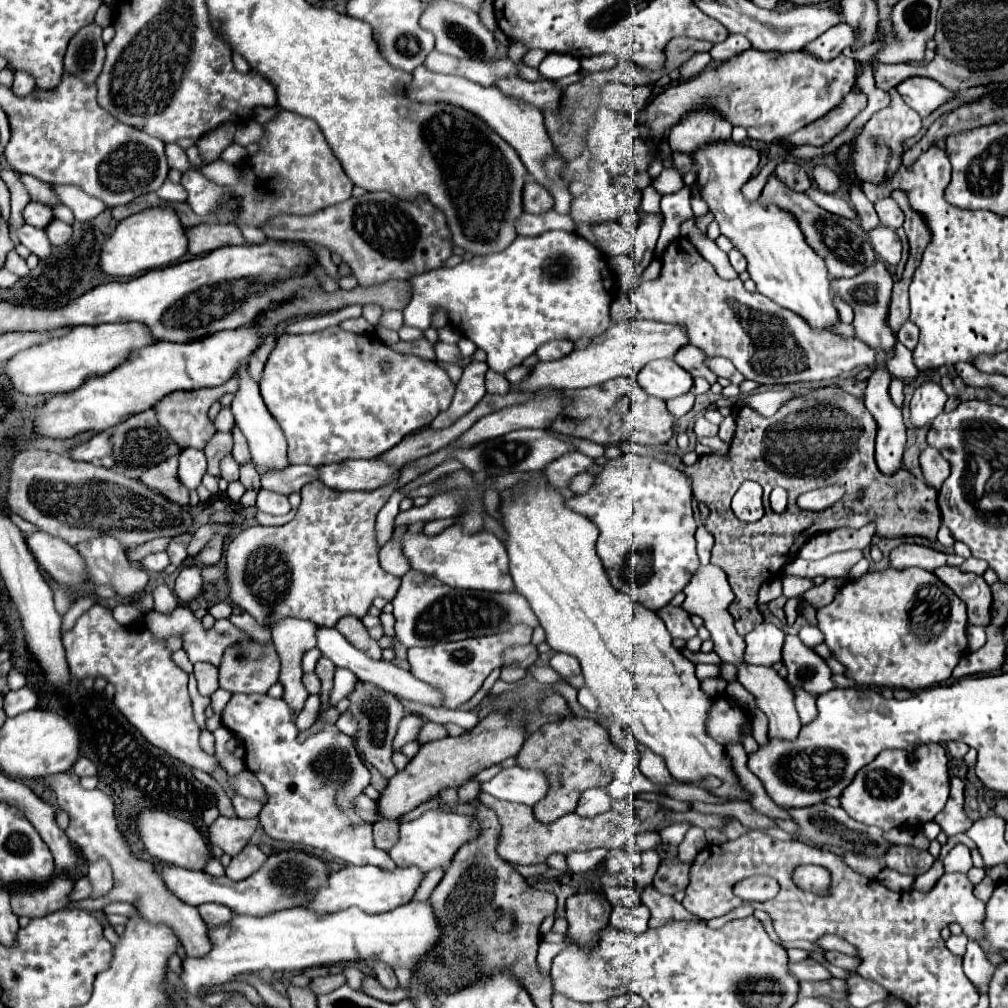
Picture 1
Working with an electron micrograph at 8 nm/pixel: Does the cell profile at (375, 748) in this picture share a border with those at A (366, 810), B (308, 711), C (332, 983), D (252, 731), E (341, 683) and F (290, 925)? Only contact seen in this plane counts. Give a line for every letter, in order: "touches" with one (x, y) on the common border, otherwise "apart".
A: apart
B: apart
C: apart
D: touches (360, 754)
E: touches (354, 689)
F: apart

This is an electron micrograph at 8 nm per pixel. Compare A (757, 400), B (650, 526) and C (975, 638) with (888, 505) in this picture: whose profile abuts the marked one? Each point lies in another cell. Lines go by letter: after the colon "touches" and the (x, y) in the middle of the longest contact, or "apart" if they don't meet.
A: touches (774, 413)
B: touches (690, 480)
C: apart

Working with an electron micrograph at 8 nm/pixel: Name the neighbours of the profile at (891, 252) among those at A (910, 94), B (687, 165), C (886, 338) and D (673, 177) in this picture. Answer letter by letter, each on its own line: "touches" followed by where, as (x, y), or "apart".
A: apart
B: apart
C: touches (883, 261)
D: apart

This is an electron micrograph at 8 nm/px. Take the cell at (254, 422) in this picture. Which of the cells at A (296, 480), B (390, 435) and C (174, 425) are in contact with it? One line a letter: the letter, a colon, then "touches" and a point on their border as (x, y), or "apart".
A: touches (279, 470)
B: touches (275, 421)
C: touches (238, 384)

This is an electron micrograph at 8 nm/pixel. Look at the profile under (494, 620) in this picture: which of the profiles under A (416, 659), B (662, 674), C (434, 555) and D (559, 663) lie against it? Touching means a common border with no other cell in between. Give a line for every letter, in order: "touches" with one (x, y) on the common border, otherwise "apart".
A: touches (472, 637)
B: touches (529, 605)
C: touches (458, 587)
D: apart

